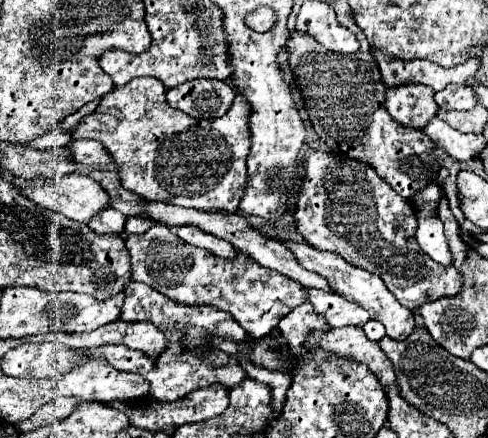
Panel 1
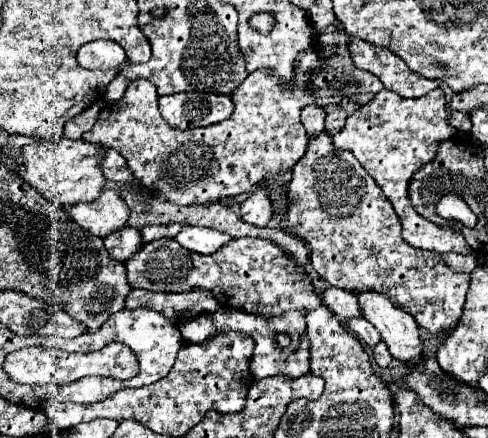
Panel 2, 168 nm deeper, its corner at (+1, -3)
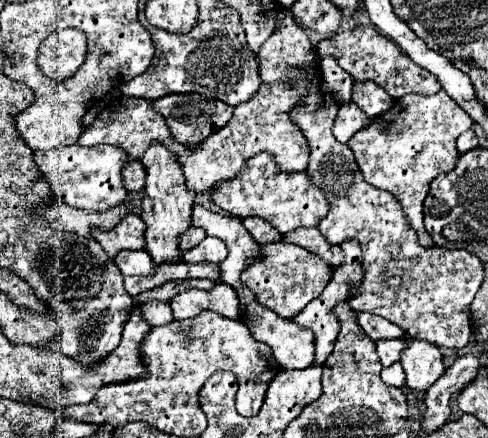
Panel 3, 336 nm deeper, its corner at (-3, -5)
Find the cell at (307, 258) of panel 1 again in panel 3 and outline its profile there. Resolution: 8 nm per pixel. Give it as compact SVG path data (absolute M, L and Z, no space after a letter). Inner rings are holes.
M412 336L402 338L406 342L406 348L400 354L400 364L406 374L406 384L414 390L426 392L442 374L442 354L438 348L426 340L418 340Z

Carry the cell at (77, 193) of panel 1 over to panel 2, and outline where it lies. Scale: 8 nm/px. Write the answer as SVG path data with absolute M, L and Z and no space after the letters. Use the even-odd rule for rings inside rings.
M102 190L96 202L84 202L68 208L74 222L86 228L90 234L106 238L108 234L128 226L130 208L114 190Z

